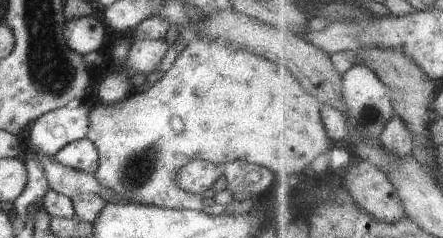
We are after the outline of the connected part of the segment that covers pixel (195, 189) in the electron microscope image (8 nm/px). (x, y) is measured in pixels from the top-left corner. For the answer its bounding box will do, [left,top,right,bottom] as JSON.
[173,160,222,196]

